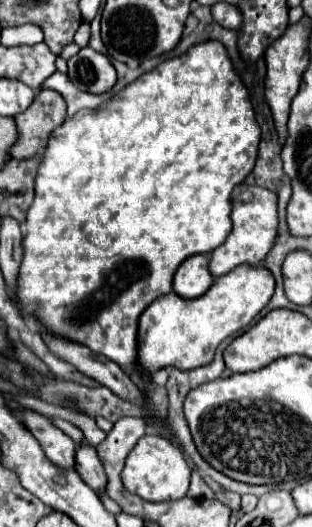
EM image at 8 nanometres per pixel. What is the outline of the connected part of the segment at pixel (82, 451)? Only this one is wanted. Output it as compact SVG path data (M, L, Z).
M88 443L80 445L76 451L76 471L82 477L82 481L96 493L96 495L104 495L106 493L106 485L108 485L108 477L104 473L104 467L96 455L96 449Z

